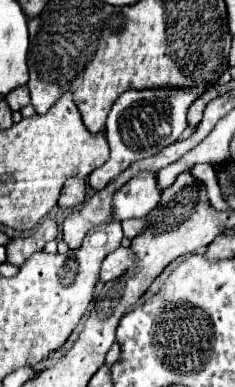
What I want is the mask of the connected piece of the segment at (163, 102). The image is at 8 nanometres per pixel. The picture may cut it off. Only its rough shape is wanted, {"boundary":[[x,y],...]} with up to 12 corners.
{"boundary":[[206,87],[128,89],[106,119],[98,191],[180,139]]}

